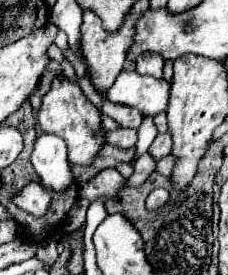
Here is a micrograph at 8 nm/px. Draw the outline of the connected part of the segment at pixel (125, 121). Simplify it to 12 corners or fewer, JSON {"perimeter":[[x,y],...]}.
{"perimeter":[[103,97],[103,113],[121,127],[137,129],[143,115]]}

